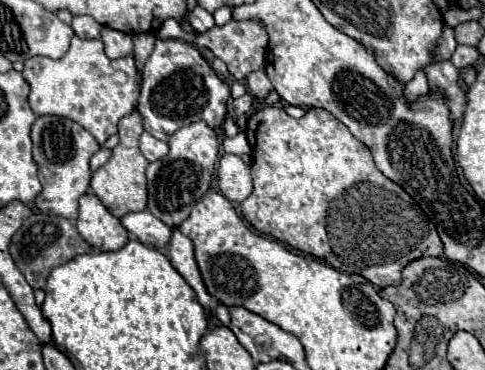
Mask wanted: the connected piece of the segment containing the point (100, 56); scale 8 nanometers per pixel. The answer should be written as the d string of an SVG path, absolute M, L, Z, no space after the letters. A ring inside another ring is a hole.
M72 37L68 53L60 59L30 57L24 61L24 79L30 83L30 107L36 115L68 117L82 125L102 145L110 135L118 133L118 121L136 111L142 73L136 67L134 55L108 59L102 39Z

